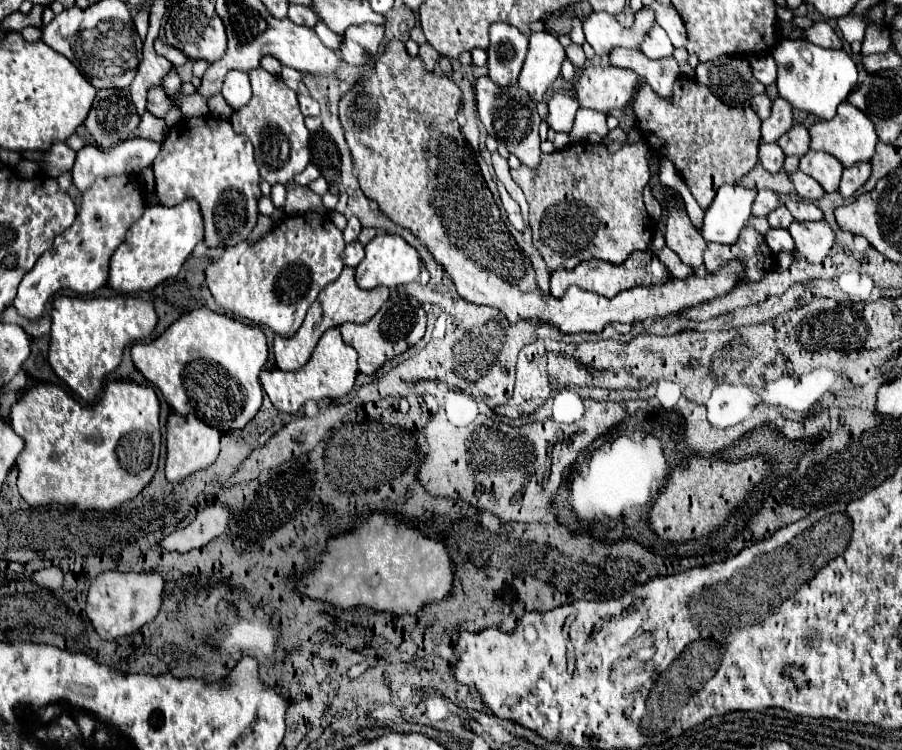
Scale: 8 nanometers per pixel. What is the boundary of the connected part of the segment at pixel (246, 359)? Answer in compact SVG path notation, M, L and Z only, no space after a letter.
M198 307L174 321L174 325L170 325L170 329L166 329L166 333L162 333L158 339L134 345L132 359L138 371L162 391L168 405L176 413L188 415L196 411L196 417L200 421L216 427L220 433L242 429L262 405L262 387L258 383L258 373L268 359L268 345L260 325L248 325L228 315L214 313L208 307Z

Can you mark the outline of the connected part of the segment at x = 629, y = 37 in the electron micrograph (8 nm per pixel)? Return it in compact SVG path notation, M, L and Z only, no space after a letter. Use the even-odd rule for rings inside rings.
M606 11L592 13L584 21L586 41L592 45L596 55L606 55L614 45L624 45L624 47L638 49L640 37L643 35L644 38L648 34L656 20L652 11L639 12L639 14L643 14L643 23L642 19L637 20L637 27L642 26L643 29L626 29L618 23L618 19L614 15L610 15Z

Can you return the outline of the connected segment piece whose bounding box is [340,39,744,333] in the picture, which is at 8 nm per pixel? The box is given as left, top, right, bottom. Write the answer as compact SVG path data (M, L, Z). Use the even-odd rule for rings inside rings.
M392 39L384 45L384 53L376 59L370 73L366 73L342 99L340 99L340 121L346 133L346 143L352 151L352 161L358 171L358 183L362 193L376 201L378 207L390 217L396 225L410 229L434 255L434 259L446 269L452 277L458 293L470 303L492 305L506 313L508 321L532 319L544 321L558 327L562 333L600 333L608 323L638 323L652 321L666 315L676 315L686 307L700 305L702 301L712 301L718 295L730 293L740 281L744 265L740 261L730 261L714 273L706 275L688 275L686 279L668 279L662 285L634 287L618 293L608 299L598 293L582 291L580 287L568 287L560 299L544 295L536 285L536 273L530 265L530 259L520 251L508 227L500 217L500 209L494 203L492 193L488 191L482 173L476 163L472 147L466 143L456 115L460 111L462 91L448 75L434 75L426 69L420 57L412 57L404 41Z

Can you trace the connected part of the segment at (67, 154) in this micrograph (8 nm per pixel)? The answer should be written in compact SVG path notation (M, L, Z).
M54 141L50 145L50 149L44 151L44 161L42 161L42 171L56 179L60 177L62 173L70 171L72 165L74 165L74 159L76 159L76 151L70 149L66 143L60 143L60 141Z

